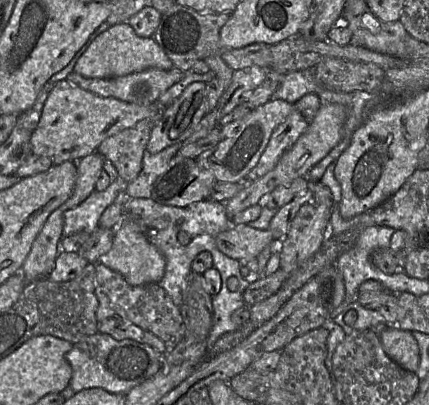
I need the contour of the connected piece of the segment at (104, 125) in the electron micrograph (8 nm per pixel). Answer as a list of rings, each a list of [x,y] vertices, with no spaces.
[[[66,79],[55,83],[44,105],[40,121],[31,137],[33,155],[47,156],[53,165],[66,161],[79,162],[95,152],[108,137],[133,127],[152,116],[160,103],[141,106],[113,97],[101,97],[73,85]]]

